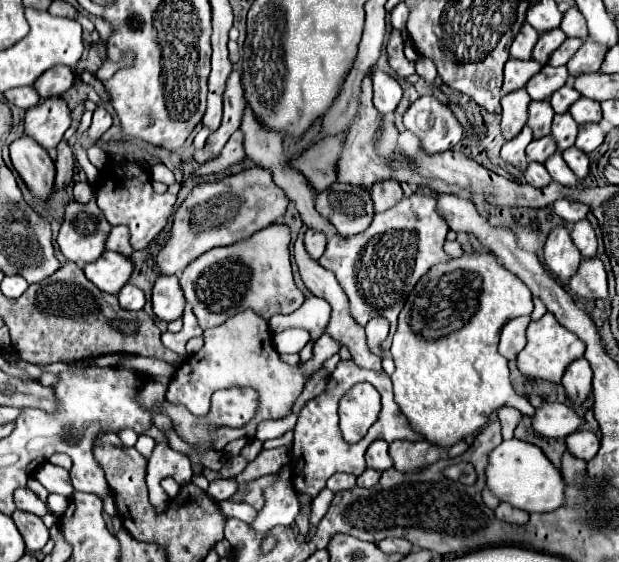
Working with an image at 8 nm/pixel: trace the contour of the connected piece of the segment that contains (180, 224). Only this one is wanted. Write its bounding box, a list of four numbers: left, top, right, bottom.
[157,167,287,275]

